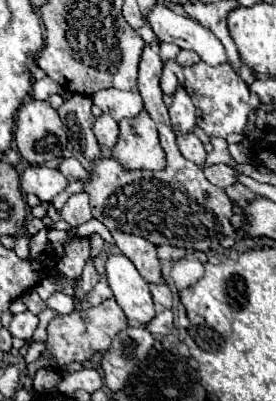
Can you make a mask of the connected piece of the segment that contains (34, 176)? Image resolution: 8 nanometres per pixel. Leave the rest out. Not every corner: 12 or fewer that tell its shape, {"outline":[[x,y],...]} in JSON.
{"outline":[[36,166],[24,170],[26,194],[50,202],[68,186],[58,170]]}

